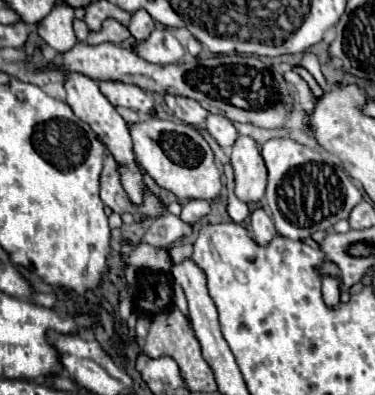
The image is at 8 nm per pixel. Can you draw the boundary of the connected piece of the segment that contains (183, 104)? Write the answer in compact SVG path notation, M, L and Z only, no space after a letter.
M164 95L164 101L168 109L174 113L174 117L178 117L188 125L202 125L206 121L208 111L198 101L192 101L188 97L172 97L172 95Z

